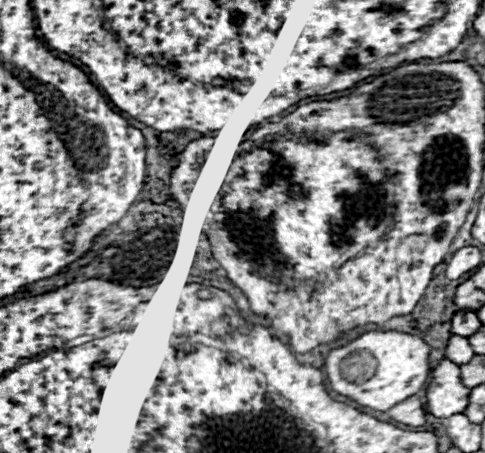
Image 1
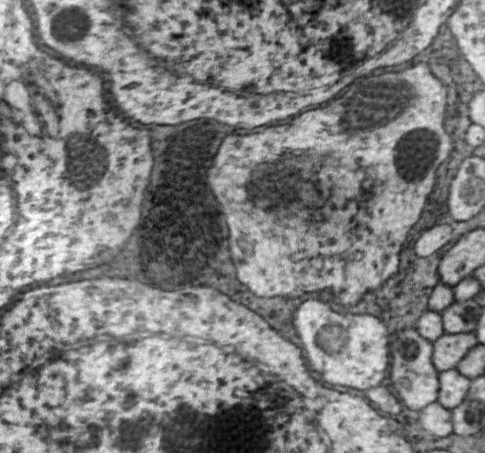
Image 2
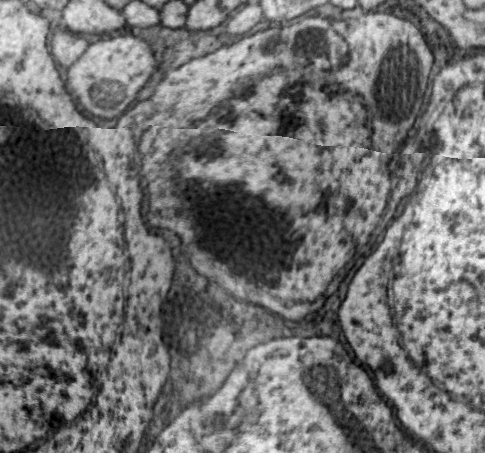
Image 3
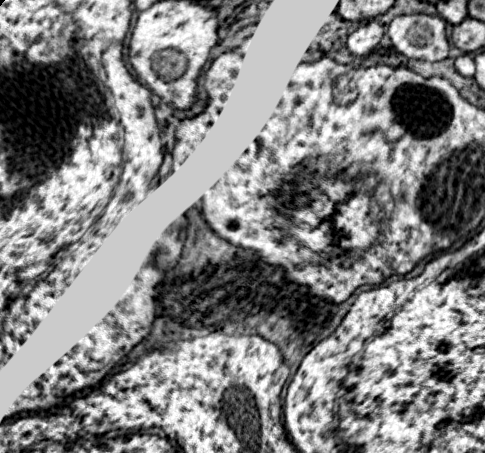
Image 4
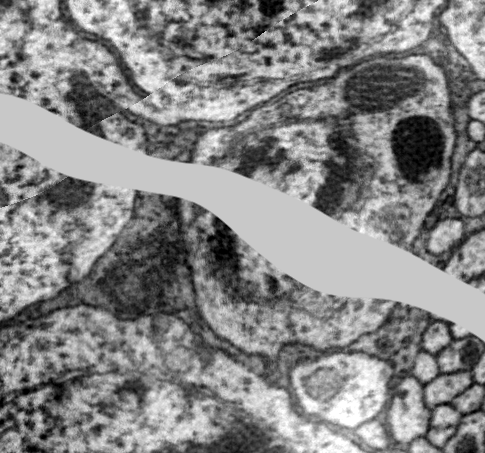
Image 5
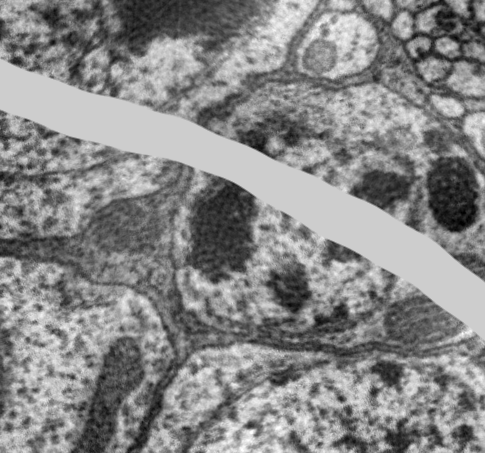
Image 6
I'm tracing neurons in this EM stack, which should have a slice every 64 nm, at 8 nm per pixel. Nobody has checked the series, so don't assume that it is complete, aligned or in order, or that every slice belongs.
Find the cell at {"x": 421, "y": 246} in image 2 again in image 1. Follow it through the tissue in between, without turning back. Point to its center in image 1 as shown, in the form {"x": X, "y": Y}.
{"x": 464, "y": 259}

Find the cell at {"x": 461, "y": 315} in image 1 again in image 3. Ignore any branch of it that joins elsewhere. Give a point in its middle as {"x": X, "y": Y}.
{"x": 174, "y": 14}

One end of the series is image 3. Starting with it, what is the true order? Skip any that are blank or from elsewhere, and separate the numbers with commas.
3, 6, 1, 5, 4, 2

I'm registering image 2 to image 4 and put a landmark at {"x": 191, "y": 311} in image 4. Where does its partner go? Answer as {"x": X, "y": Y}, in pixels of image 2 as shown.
{"x": 153, "y": 255}

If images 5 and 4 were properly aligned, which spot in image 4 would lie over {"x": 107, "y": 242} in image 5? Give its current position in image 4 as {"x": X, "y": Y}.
{"x": 214, "y": 344}

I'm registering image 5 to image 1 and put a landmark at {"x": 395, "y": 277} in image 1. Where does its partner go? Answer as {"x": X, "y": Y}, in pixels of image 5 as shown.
{"x": 361, "y": 303}

